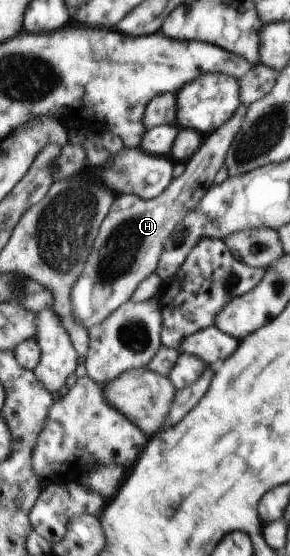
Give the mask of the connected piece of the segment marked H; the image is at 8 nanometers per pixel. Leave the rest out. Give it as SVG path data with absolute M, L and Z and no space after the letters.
M241 104L239 109L225 124L219 129L215 129L213 133L203 137L199 148L184 163L181 176L172 178L171 184L168 184L165 190L159 193L158 197L144 199L139 195L132 194L119 194L117 196L110 213L107 215L106 220L103 221L98 240L94 244L93 253L87 259L86 269L83 271L82 277L75 283L72 293L76 319L88 326L88 329L101 324L120 306L128 303L133 298L134 292L142 289L142 284L146 278L157 272L165 241L173 230L177 228L178 222L181 222L183 217L202 200L202 196L207 192L207 188L213 185L213 176L223 166L227 149L230 148L231 141L234 140L234 136L242 125L242 118L246 116L246 108L247 106Z

